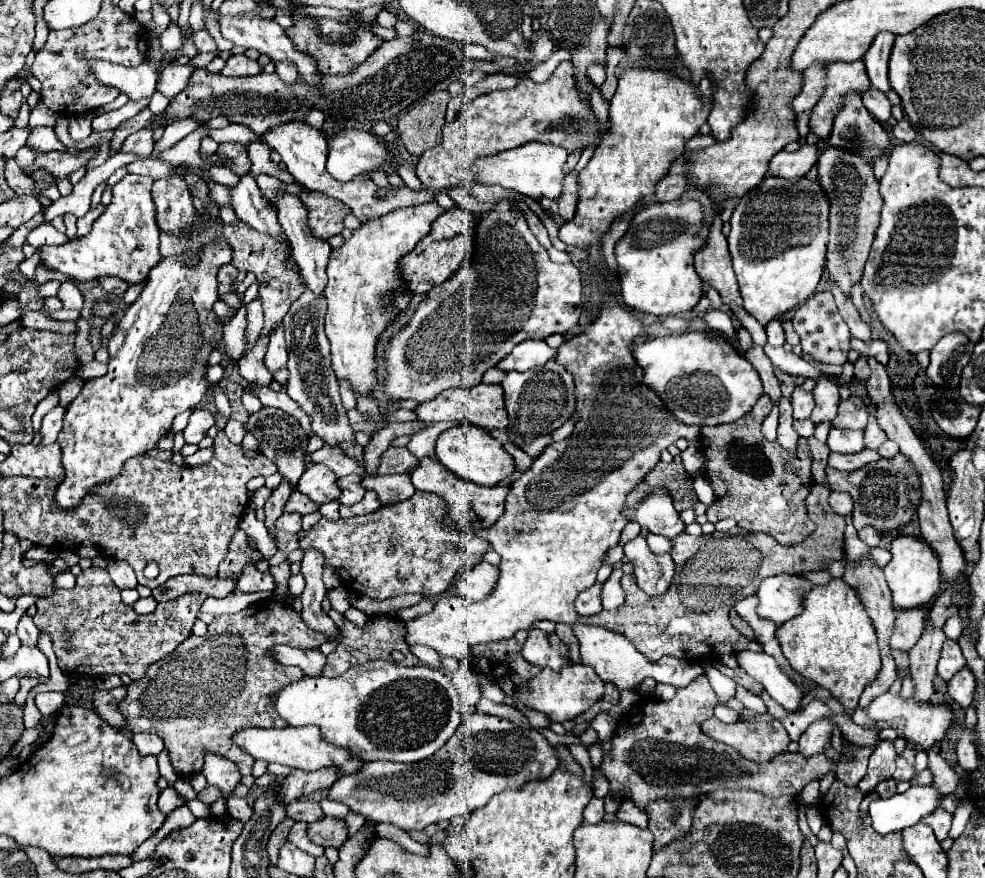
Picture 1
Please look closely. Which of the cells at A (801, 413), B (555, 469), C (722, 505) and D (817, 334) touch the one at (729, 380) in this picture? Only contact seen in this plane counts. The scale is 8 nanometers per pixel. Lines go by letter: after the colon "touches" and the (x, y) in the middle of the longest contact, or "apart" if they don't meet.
A: apart
B: touches (656, 392)
C: touches (737, 419)
D: apart

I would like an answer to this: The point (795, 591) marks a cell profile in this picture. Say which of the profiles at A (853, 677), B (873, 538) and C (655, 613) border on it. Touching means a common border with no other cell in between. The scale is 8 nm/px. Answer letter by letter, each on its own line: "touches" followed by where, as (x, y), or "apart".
A: touches (801, 608)
B: apart
C: touches (773, 575)

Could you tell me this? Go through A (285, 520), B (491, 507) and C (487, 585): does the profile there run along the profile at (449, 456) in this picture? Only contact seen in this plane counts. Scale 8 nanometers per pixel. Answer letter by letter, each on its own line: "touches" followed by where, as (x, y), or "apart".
A: apart
B: touches (444, 466)
C: apart

